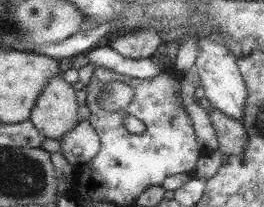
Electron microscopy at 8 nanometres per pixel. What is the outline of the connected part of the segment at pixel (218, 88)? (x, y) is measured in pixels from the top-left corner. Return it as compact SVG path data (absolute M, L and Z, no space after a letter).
M199 35L196 40L196 51L193 69L197 71L204 97L211 107L241 121L246 98L246 85L242 76L239 76L240 72L237 72L237 68L235 68L235 58L225 50L225 46L213 42L211 38L203 38L202 35Z

